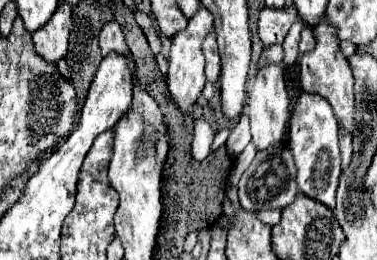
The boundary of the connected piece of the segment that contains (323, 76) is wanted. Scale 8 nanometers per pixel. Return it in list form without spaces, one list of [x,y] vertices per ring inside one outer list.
[[[320,22],[314,30],[316,34],[316,48],[312,52],[302,54],[298,68],[300,68],[300,84],[304,92],[310,94],[320,94],[324,96],[332,108],[336,118],[340,120],[342,128],[348,134],[356,134],[358,132],[358,124],[354,122],[354,110],[356,110],[356,100],[354,100],[354,78],[352,78],[352,70],[348,66],[348,60],[342,56],[340,48],[338,48],[338,40],[336,40],[336,32],[328,22]]]

